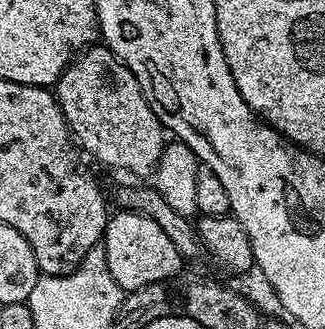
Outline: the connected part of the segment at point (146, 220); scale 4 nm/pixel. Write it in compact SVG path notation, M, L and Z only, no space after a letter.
M121 209L115 212L106 220L104 246L108 269L112 269L112 277L116 277L123 292L138 291L153 283L173 280L181 272L178 270L184 266L184 260L176 245L172 245L172 237L168 237L152 217Z

